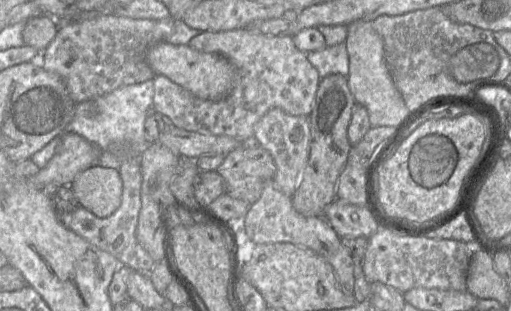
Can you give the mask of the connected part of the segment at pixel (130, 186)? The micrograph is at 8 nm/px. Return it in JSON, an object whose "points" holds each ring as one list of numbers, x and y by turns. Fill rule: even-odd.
{"points":[[112,143,109,150,120,162,119,173,123,183,123,190,119,208,110,216,99,218,86,208,79,206,72,212,58,213,58,218,66,228,98,249,113,255,121,265,128,266,141,274,148,274,149,276,156,262,136,238,136,229,141,210,142,153,131,150,131,146,119,143]]}

